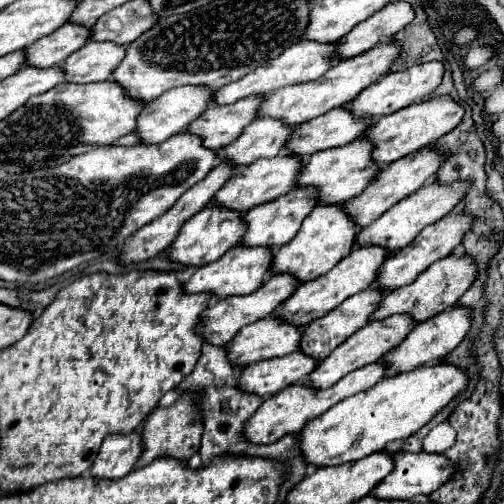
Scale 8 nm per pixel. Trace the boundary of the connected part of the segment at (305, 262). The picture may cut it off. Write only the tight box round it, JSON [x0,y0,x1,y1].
[273,202,359,282]

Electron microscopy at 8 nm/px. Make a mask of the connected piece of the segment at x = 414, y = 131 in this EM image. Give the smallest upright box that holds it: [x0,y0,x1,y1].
[365,96,465,164]

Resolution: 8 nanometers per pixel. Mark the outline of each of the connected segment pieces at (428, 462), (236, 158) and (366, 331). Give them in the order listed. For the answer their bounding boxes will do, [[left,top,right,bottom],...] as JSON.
[[375,450,457,500],[219,120,295,166],[309,316,415,388]]

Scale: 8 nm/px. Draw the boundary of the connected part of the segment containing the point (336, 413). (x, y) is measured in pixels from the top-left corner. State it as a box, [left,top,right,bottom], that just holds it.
[301,362,469,466]

